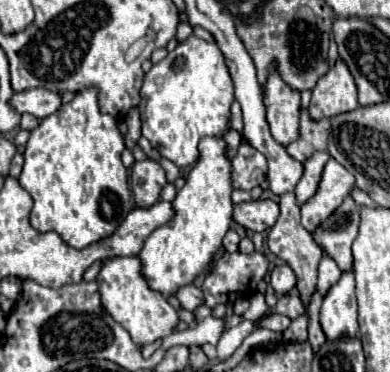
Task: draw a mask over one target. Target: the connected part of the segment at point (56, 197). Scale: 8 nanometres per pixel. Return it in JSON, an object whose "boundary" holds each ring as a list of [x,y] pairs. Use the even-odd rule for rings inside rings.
{"boundary":[[[88,88],[76,94],[68,104],[62,104],[60,110],[40,122],[36,130],[30,132],[26,150],[24,150],[24,168],[18,178],[20,186],[30,192],[34,206],[30,212],[30,224],[38,232],[58,232],[60,238],[72,248],[86,248],[92,242],[98,242],[110,236],[124,216],[134,208],[130,202],[128,190],[128,172],[120,162],[124,150],[124,136],[118,130],[118,124],[112,116],[98,110],[98,90]]]}

